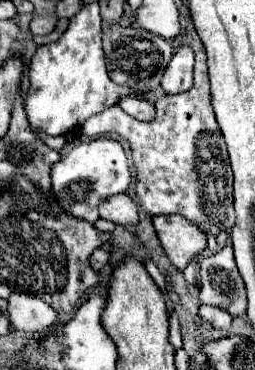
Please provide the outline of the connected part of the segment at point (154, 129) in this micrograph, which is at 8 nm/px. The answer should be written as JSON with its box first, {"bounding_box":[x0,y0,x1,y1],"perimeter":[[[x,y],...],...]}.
{"bounding_box":[81,50,235,234],"perimeter":[[[203,50],[195,52],[195,78],[191,90],[161,96],[157,100],[157,116],[151,122],[135,120],[115,106],[99,116],[91,116],[81,126],[81,134],[85,138],[95,138],[115,132],[129,140],[137,172],[137,198],[147,214],[183,214],[195,220],[203,232],[217,234],[233,226],[235,214],[231,200],[231,166],[211,106],[205,60],[207,56]]]}

